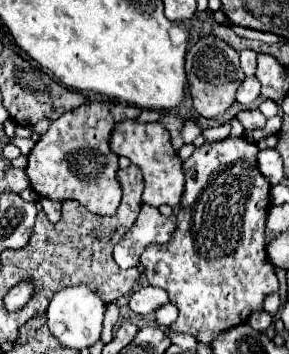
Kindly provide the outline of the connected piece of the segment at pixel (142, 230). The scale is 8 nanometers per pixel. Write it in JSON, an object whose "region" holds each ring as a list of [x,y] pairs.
{"region":[[[144,204],[138,220],[130,232],[114,246],[114,260],[120,268],[134,268],[140,262],[140,254],[148,244],[166,244],[176,230],[176,216],[162,216],[158,208]]]}

